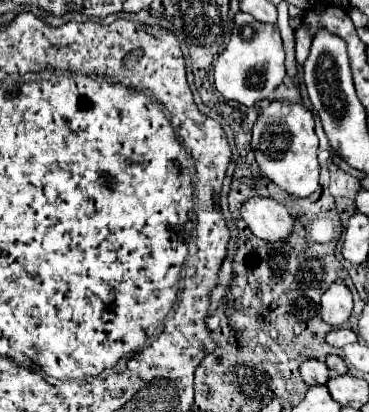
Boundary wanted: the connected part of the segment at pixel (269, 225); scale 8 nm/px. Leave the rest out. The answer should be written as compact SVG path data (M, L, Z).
M250 197L240 207L246 227L264 241L280 241L292 229L292 217L286 207L272 197Z

